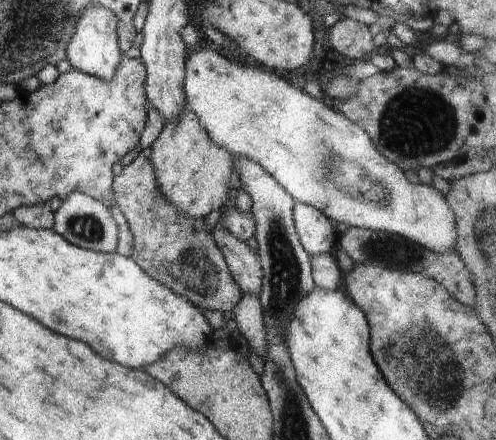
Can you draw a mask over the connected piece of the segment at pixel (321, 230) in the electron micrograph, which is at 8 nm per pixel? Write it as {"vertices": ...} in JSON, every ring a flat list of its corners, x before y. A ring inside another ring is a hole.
{"vertices":[[294,201,292,213,298,237,308,255,330,254,338,234,326,215,315,207,298,201]]}

